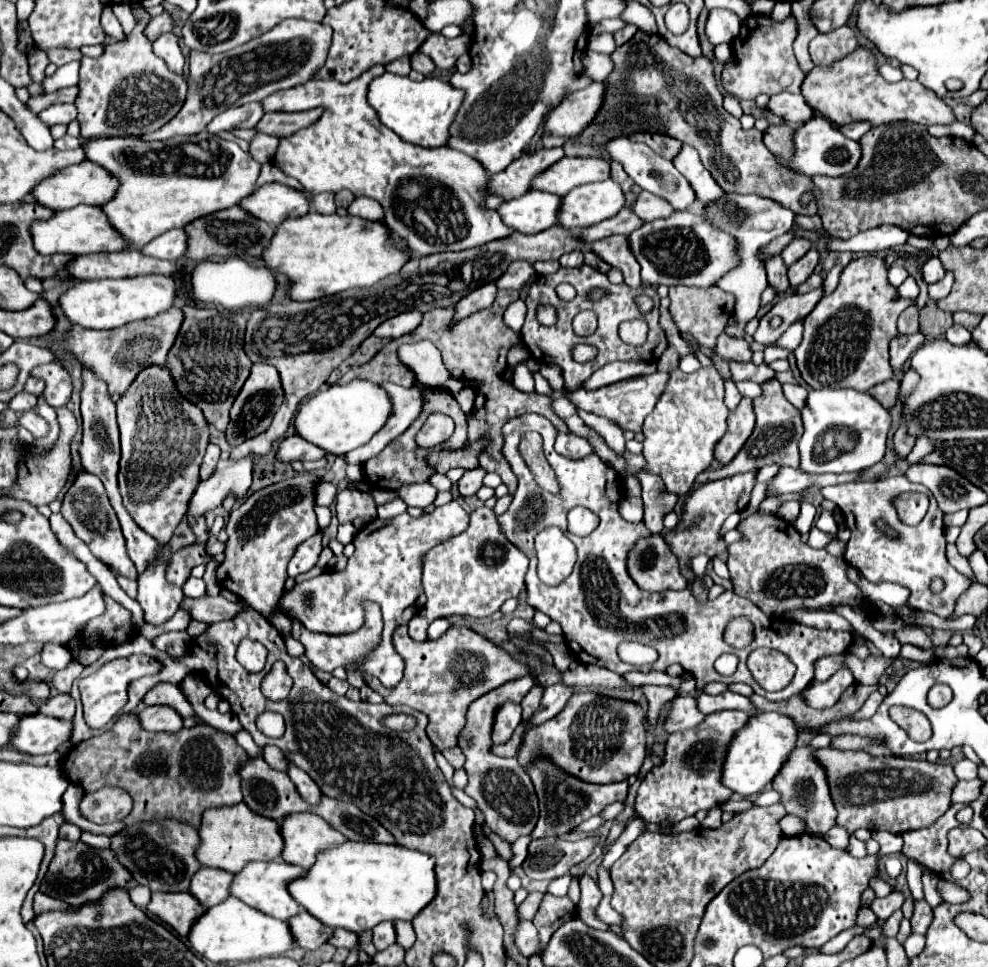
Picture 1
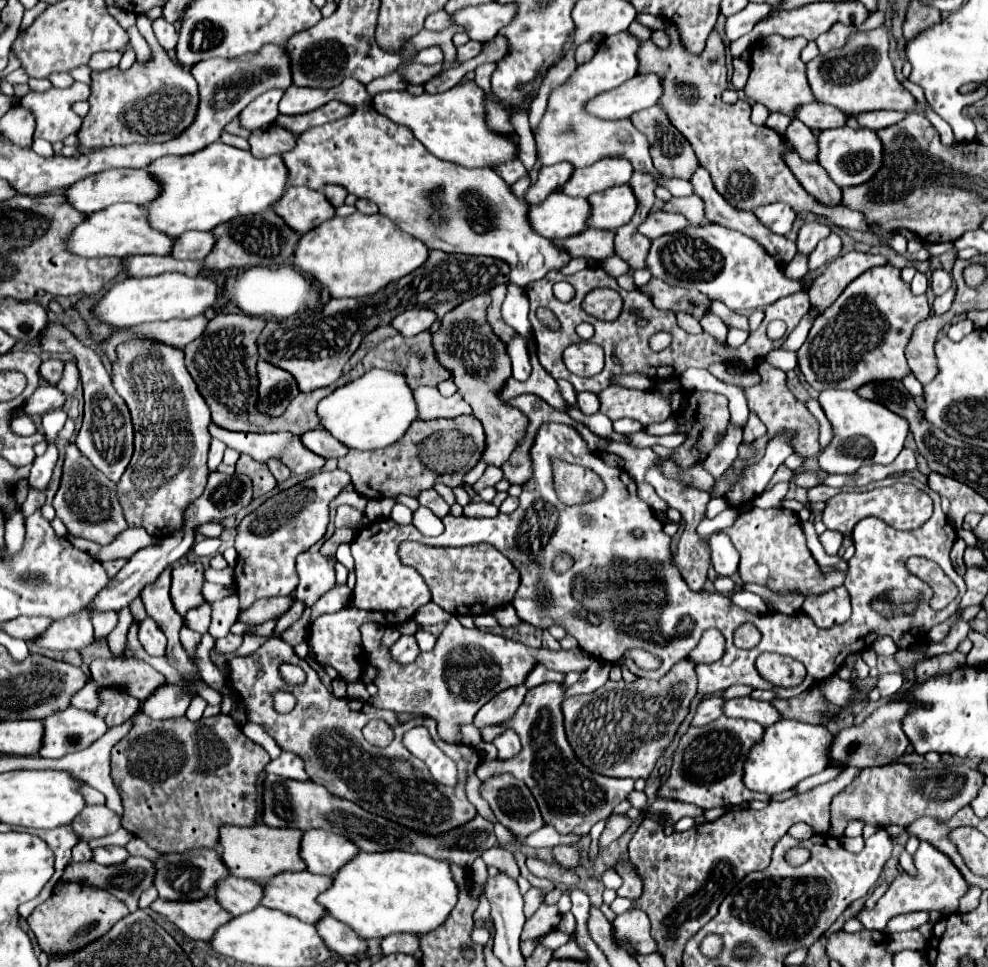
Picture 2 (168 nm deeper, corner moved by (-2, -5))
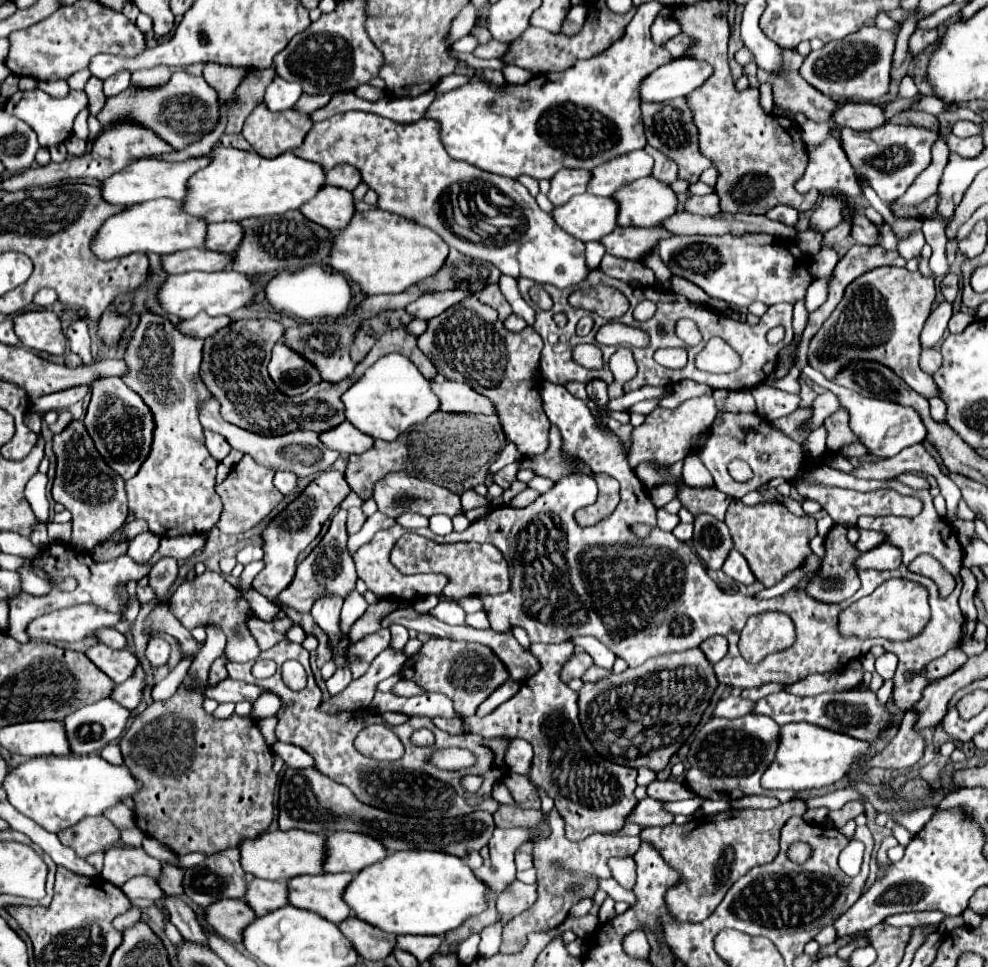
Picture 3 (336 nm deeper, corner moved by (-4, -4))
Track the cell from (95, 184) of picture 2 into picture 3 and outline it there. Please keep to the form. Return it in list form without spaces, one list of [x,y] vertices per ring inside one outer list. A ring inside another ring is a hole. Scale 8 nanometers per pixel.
[[[210,156],[190,158],[184,162],[166,162],[166,160],[138,160],[130,164],[130,168],[124,168],[122,172],[110,176],[110,180],[102,182],[102,196],[110,204],[140,204],[154,198],[174,198],[182,200],[188,194],[188,180],[198,168],[206,168],[210,164]]]

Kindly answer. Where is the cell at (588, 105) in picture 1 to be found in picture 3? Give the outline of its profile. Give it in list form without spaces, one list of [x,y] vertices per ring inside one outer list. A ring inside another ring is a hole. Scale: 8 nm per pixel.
[[[676,58],[670,64],[652,72],[650,78],[642,82],[642,100],[644,102],[666,102],[678,96],[688,96],[700,84],[712,76],[714,68],[696,58]]]

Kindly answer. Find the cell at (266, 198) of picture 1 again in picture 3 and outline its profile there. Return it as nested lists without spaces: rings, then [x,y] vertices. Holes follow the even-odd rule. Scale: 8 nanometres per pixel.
[[[336,186],[322,188],[322,192],[318,192],[318,196],[306,202],[306,206],[302,206],[300,210],[306,218],[334,232],[344,230],[356,212],[352,192]]]

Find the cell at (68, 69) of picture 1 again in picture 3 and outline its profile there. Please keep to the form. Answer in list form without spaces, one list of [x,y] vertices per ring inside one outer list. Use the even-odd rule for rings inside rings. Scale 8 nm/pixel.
[[[32,90],[32,92],[20,92],[20,96],[14,98],[14,106],[12,106],[12,114],[20,120],[24,120],[28,126],[32,126],[32,130],[38,134],[38,142],[44,148],[50,148],[54,144],[60,144],[64,140],[68,140],[72,136],[72,124],[76,114],[88,106],[88,98],[86,92],[78,92],[72,90],[66,98],[52,98],[50,94],[46,94],[44,90]]]

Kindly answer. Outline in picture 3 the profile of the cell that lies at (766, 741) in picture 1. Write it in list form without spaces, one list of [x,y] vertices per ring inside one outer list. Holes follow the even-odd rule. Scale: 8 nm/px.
[[[786,724],[780,728],[780,732],[782,744],[778,748],[778,758],[774,758],[774,764],[770,764],[762,776],[764,788],[812,790],[830,786],[860,766],[870,750],[870,742],[846,736],[842,732],[830,732],[814,724]]]

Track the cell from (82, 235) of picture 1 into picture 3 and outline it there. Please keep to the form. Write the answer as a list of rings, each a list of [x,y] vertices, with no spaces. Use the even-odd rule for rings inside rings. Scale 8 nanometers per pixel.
[[[158,198],[158,200],[148,200],[148,202],[126,208],[124,212],[106,220],[106,224],[98,230],[98,236],[94,238],[94,244],[92,244],[94,254],[104,260],[112,260],[132,252],[172,254],[188,248],[204,248],[208,224],[184,212],[182,204],[184,204],[182,200]]]

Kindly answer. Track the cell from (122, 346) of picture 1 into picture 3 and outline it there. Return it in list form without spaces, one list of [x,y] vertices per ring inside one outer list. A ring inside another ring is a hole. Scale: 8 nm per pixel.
[[[196,316],[196,318],[190,318],[190,320],[184,320],[178,324],[178,328],[182,328],[182,332],[190,334],[190,336],[198,336],[198,338],[208,338],[208,336],[214,336],[214,332],[222,330],[224,326],[230,326],[234,320],[230,316],[218,316],[218,318],[212,318],[212,316]]]

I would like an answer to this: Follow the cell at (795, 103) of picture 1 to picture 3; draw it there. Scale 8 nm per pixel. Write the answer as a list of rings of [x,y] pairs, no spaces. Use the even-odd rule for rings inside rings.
[[[844,104],[838,112],[834,112],[834,122],[852,130],[872,130],[886,124],[884,112],[878,104]]]

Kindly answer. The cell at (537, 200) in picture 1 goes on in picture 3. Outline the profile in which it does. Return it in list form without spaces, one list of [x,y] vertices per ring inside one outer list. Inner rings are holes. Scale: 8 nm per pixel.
[[[586,192],[582,196],[574,196],[570,204],[556,208],[552,216],[560,228],[582,242],[602,240],[618,226],[618,204],[612,198],[602,198]]]

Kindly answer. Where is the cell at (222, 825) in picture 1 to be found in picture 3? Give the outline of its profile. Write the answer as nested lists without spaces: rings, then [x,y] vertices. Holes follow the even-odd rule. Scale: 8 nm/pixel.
[[[274,830],[258,836],[256,840],[244,840],[240,844],[242,854],[242,866],[246,872],[254,874],[256,878],[274,880],[274,882],[288,882],[302,874],[322,874],[324,872],[324,860],[326,860],[326,838],[314,832],[302,832],[302,830]]]

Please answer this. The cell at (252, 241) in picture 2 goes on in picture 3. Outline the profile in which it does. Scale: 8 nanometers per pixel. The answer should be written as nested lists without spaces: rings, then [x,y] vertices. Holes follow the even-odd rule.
[[[300,210],[286,212],[282,216],[250,218],[250,220],[244,220],[242,226],[246,228],[246,236],[232,264],[232,270],[236,272],[258,276],[258,274],[270,274],[280,270],[302,270],[310,264],[328,268],[328,258],[330,258],[336,234],[320,224],[314,224]]]

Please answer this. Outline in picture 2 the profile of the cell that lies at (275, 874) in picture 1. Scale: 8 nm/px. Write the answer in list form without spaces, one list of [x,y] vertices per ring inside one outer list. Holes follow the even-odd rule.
[[[284,871],[262,883],[260,903],[298,917],[304,923],[316,923],[324,915],[324,907],[316,903],[316,897],[330,885],[332,877],[314,875],[310,871]]]

